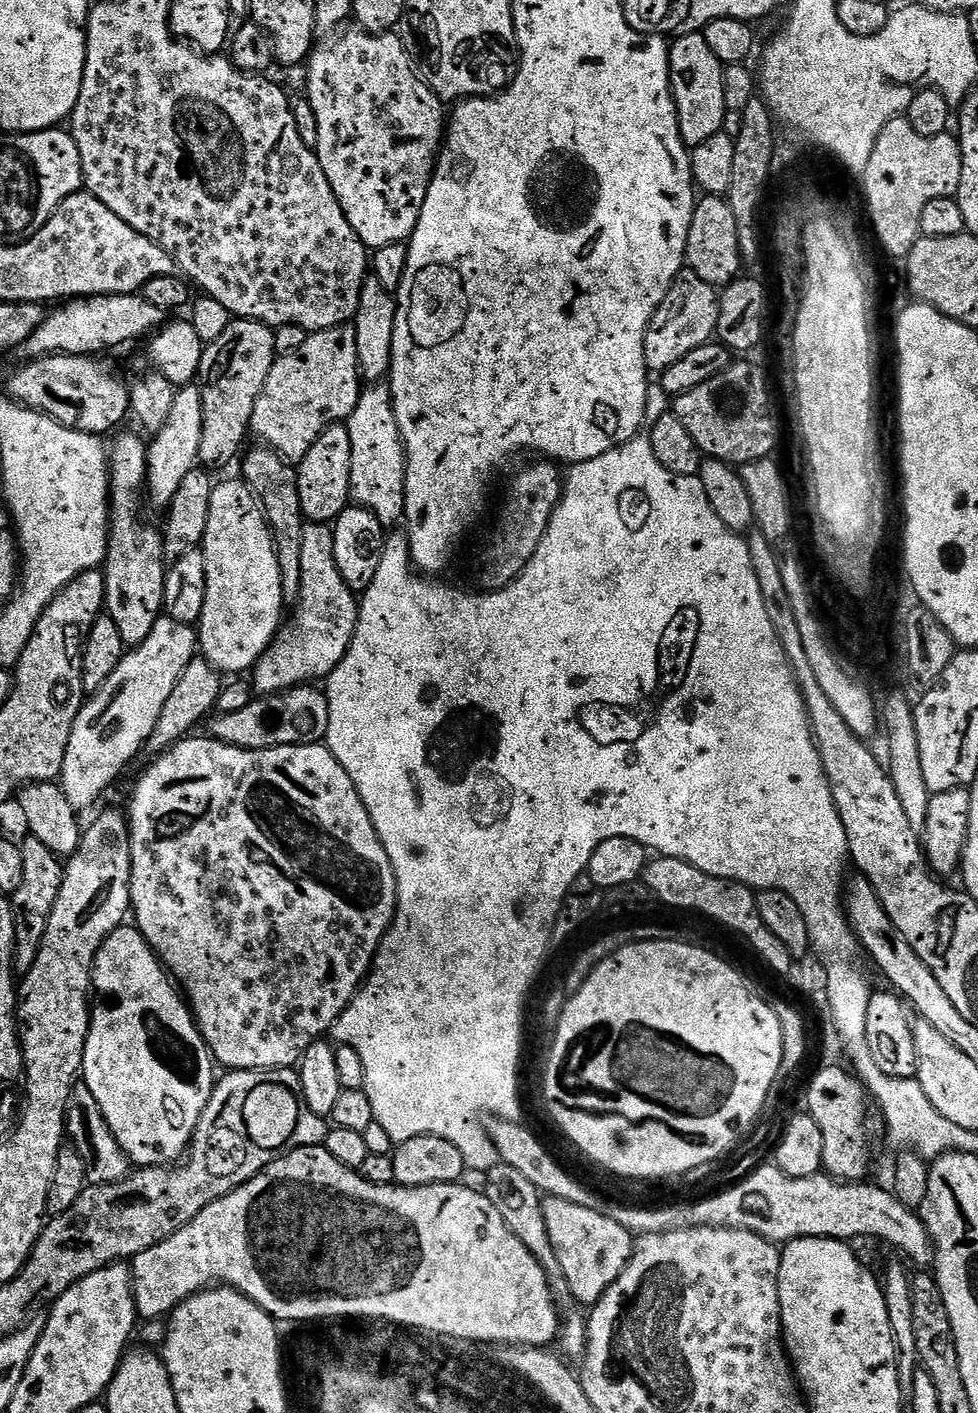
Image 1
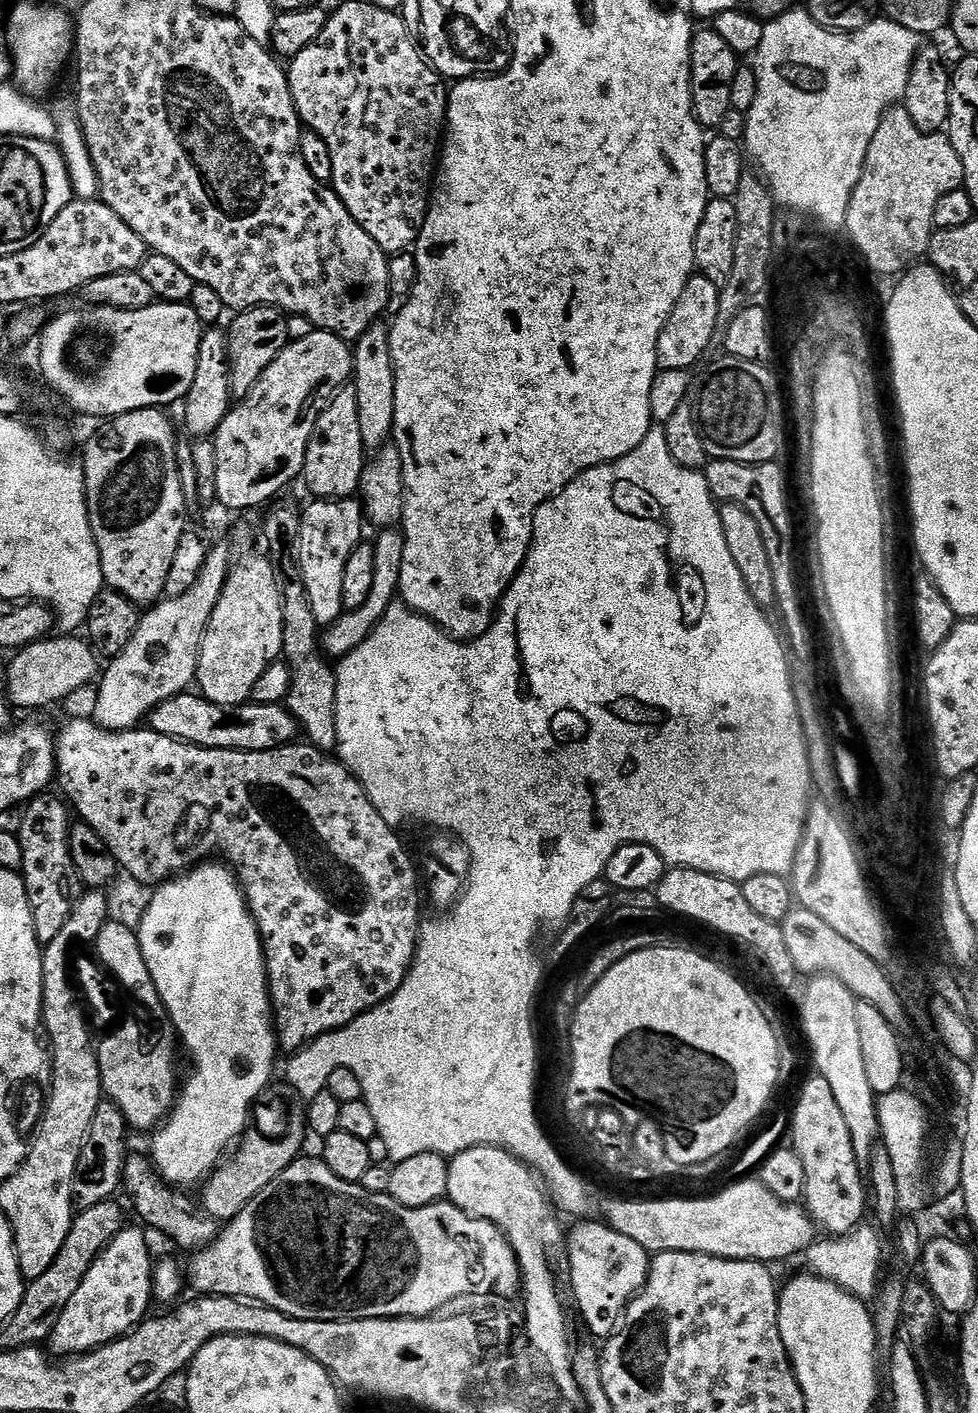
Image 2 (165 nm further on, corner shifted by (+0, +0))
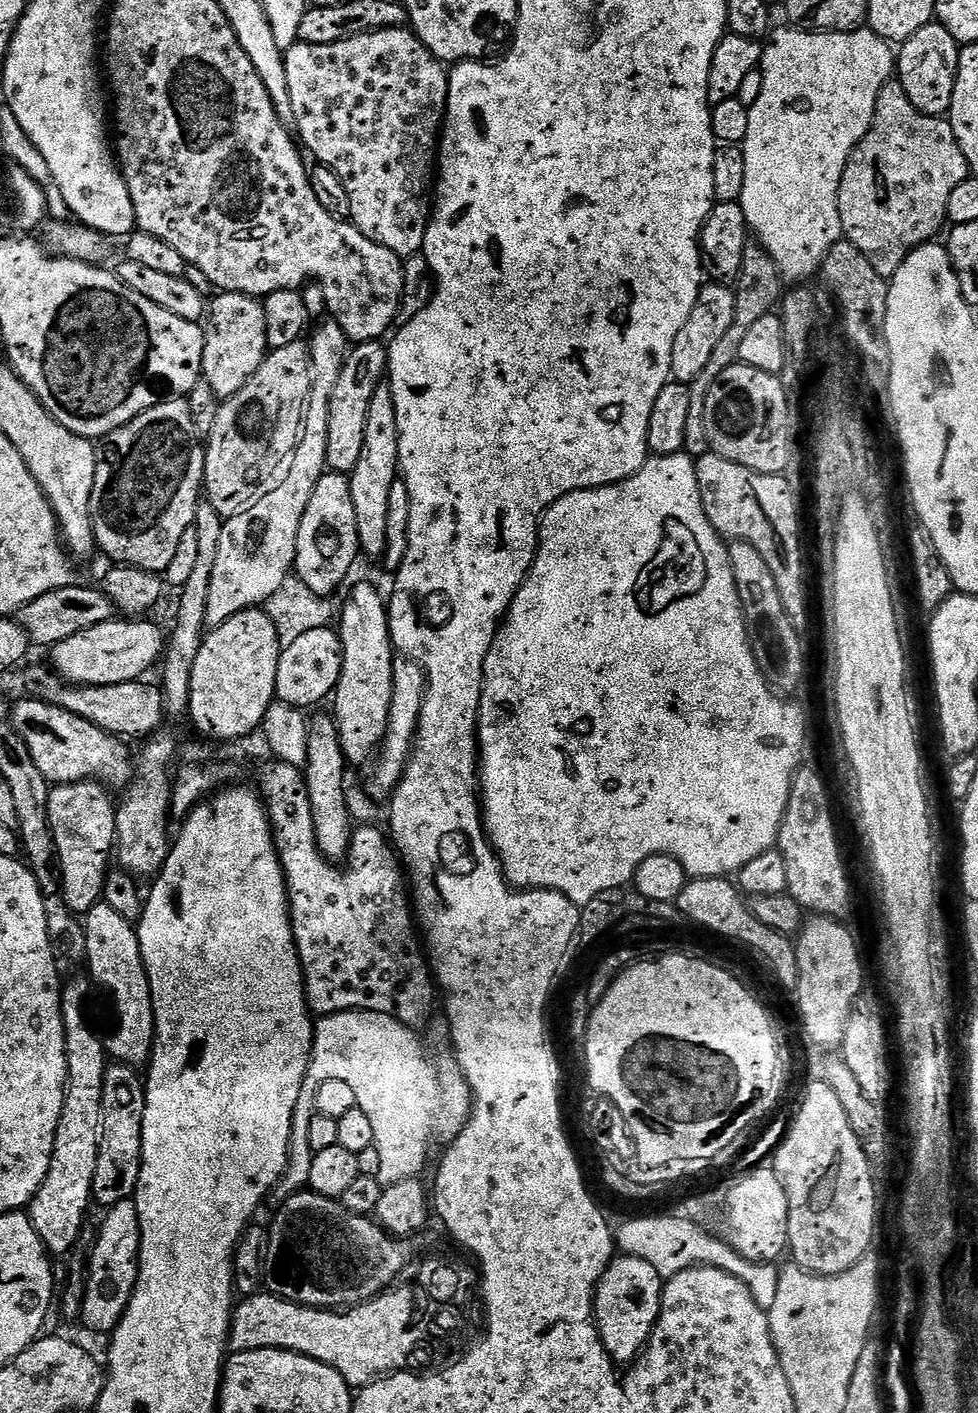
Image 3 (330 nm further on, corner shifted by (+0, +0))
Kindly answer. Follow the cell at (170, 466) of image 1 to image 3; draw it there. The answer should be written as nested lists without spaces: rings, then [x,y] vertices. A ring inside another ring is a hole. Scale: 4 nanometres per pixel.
[[[220,292],[211,297],[207,320],[202,379],[210,384],[217,398],[227,398],[238,394],[238,390],[250,382],[269,349],[264,305],[257,297],[241,292]]]

